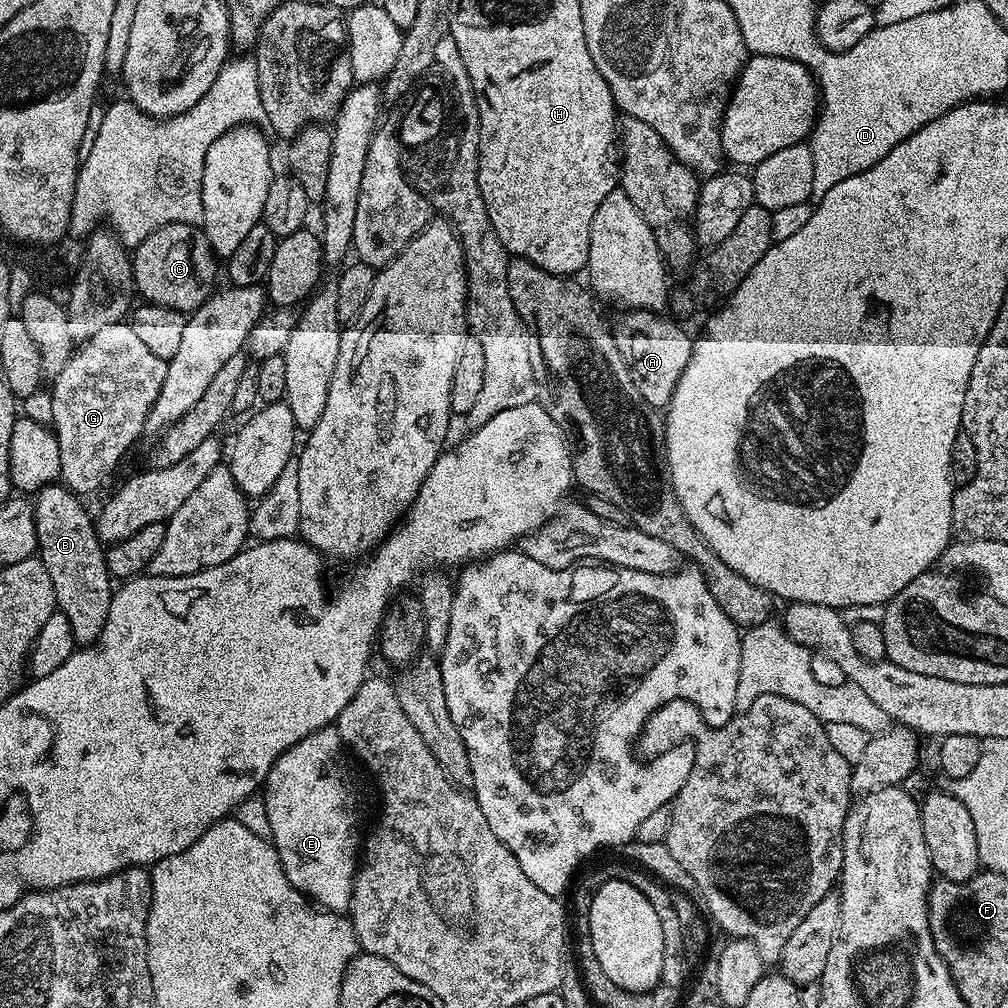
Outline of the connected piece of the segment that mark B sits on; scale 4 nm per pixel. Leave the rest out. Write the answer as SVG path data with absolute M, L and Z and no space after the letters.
M57 482L35 493L32 513L36 519L38 555L50 574L50 582L54 582L56 607L66 614L77 645L87 646L97 640L108 621L114 577L104 561L106 548L96 532L93 517L80 504L81 497Z

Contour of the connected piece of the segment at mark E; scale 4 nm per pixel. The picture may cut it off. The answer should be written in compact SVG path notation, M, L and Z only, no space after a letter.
M329 726L318 729L314 734L302 738L294 746L290 746L276 759L272 769L268 771L268 777L262 785L262 797L266 806L267 817L270 818L270 830L272 831L271 843L276 848L278 858L284 867L286 878L309 901L315 902L324 910L347 910L352 901L352 884L356 881L356 869L358 867L358 853L362 848L361 837L356 837L356 800L352 797L352 788L348 785L348 772L344 769L345 745L340 743L340 735L335 727Z

